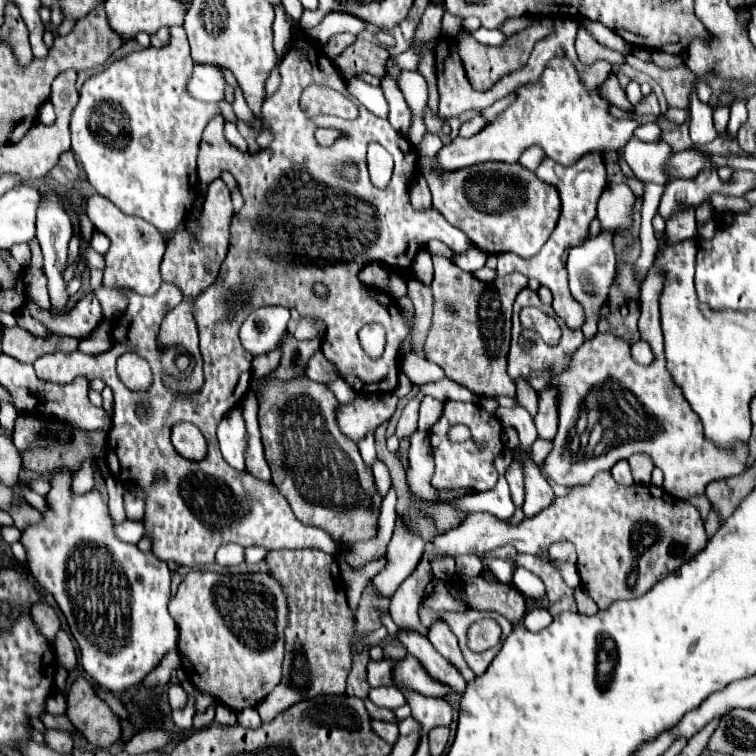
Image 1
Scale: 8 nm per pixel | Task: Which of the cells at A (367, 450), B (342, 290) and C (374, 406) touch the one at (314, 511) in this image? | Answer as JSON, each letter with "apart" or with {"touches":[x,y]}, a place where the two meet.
{"A":{"touches":[362,457]},"B":{"touches":[303,522]},"C":{"touches":[340,429]}}

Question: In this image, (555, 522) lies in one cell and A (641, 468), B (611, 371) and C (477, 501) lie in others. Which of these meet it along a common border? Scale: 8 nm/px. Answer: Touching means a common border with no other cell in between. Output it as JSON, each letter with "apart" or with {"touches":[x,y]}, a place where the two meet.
{"A":{"touches":[641,483]},"B":{"touches":[591,480]},"C":{"touches":[490,514]}}

